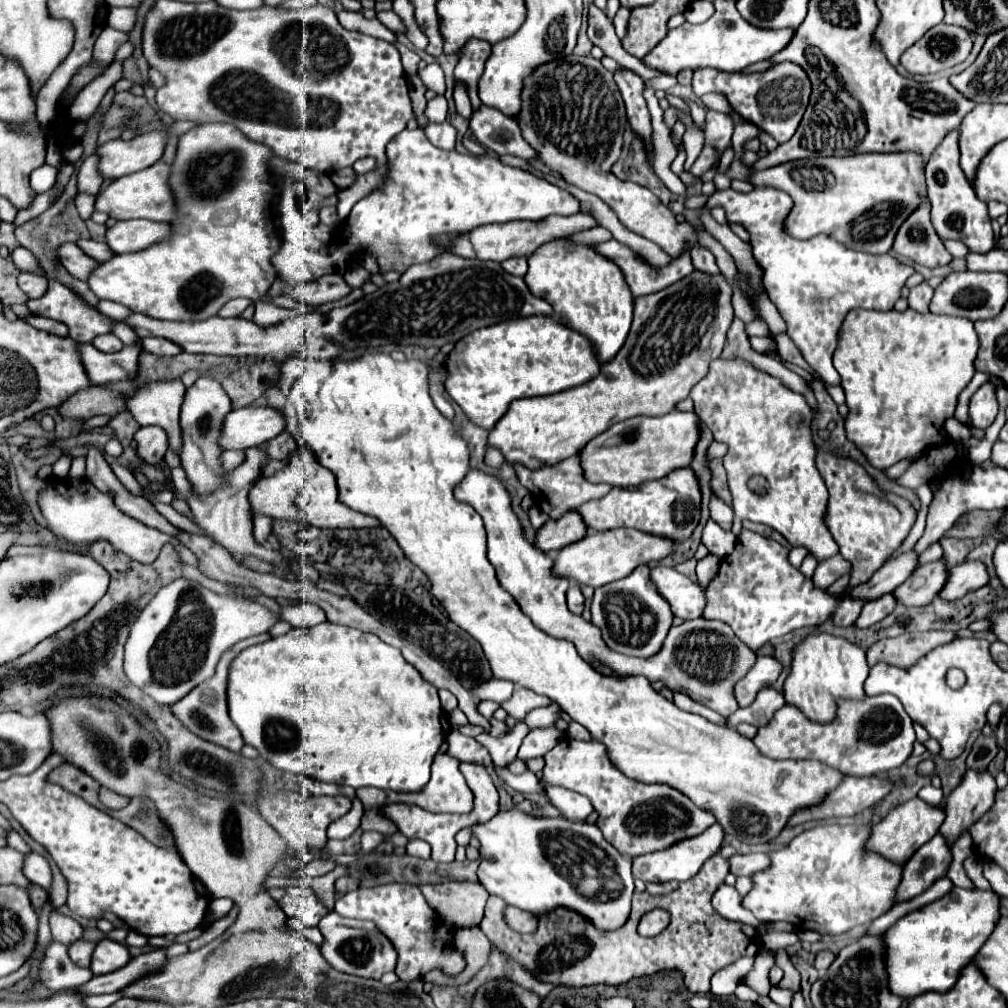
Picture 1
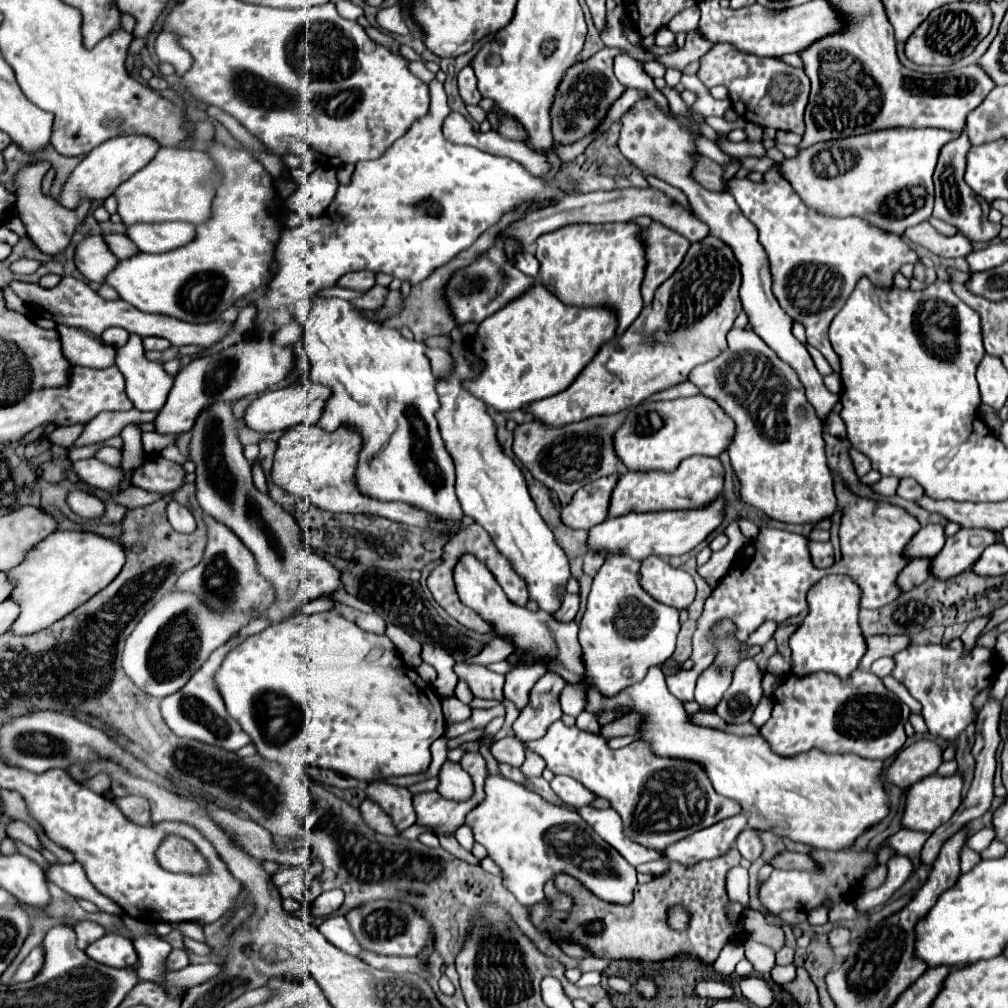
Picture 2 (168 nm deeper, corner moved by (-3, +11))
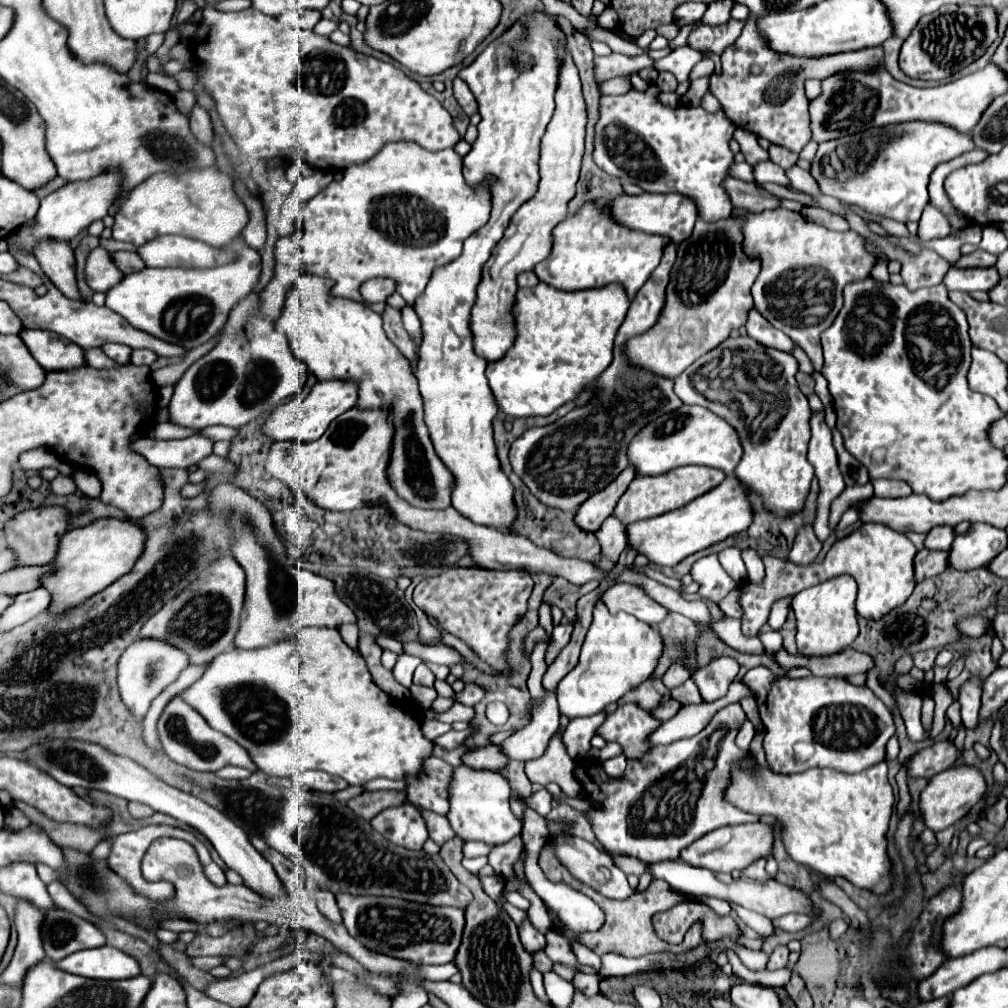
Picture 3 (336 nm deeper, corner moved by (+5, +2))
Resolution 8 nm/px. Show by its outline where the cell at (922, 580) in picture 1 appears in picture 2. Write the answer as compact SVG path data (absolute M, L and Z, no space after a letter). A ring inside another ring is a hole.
M960 528L956 536L946 538L940 554L932 558L932 578L954 578L968 570L994 540L996 536L990 530Z

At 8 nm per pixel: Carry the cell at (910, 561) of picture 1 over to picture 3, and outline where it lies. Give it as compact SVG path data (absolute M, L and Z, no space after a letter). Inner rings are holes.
M940 525L940 527L934 527L928 535L926 535L926 547L928 549L950 549L952 547L952 539L956 537L954 533L954 527L948 527L948 525Z

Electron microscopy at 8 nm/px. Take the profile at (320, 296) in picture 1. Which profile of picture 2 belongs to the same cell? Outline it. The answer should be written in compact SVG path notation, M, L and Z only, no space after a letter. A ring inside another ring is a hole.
M368 270L344 274L344 278L340 278L338 286L350 288L350 290L356 290L356 292L366 292L366 290L370 290L374 286L374 274L368 272Z

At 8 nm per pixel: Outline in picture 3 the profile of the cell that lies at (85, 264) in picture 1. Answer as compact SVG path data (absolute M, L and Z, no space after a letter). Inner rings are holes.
M96 247L88 255L84 273L86 273L86 281L88 281L90 289L92 291L102 291L102 293L112 289L124 277L122 271L114 265L110 253L104 247Z

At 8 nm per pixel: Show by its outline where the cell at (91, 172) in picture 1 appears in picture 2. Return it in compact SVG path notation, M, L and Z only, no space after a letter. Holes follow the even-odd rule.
M38 160L38 162L34 162L34 164L22 166L22 168L16 172L16 176L14 176L14 186L16 186L14 194L16 194L18 216L20 216L20 220L24 222L30 240L32 240L42 252L46 252L46 254L50 254L50 256L56 256L56 254L60 254L60 252L68 246L74 228L76 228L78 222L88 214L90 200L84 198L79 204L80 208L76 208L76 210L64 210L54 198L46 196L46 194L40 190L42 176L46 174L48 168L50 168L50 162L48 162L48 160Z

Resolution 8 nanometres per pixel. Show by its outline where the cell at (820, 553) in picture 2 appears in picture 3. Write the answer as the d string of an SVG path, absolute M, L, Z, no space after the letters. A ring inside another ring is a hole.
M806 525L796 535L794 547L792 547L788 559L796 565L810 565L810 563L814 563L820 549L822 549L822 543L820 543L820 539L816 539L816 533L814 533L812 525Z

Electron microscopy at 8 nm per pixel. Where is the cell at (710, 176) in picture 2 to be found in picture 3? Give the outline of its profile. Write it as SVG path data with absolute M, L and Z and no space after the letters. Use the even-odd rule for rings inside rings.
M728 177L724 181L724 187L732 199L732 205L736 209L746 209L746 211L766 211L766 209L778 209L782 197L776 197L762 189L758 183L746 183L734 177Z

